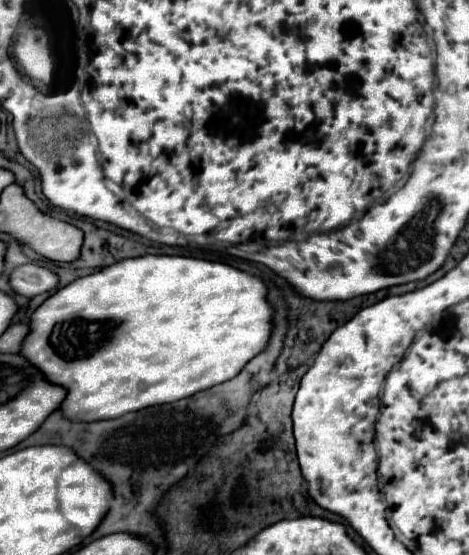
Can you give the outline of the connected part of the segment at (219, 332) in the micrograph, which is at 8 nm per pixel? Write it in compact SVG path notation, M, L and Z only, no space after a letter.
M149 254L141 258L127 258L113 266L107 266L95 274L77 278L75 282L67 284L65 288L57 290L51 298L47 298L31 316L31 334L23 342L21 354L27 354L47 374L47 380L53 380L59 386L67 388L67 398L61 406L63 412L71 420L83 420L83 422L95 422L95 420L107 420L107 418L119 418L127 412L135 412L147 406L155 404L167 404L175 402L187 396L193 396L195 392L207 390L211 386L223 384L231 378L235 378L243 366L255 358L263 348L267 346L273 332L273 306L267 302L267 286L259 276L253 276L249 272L243 272L239 268L233 268L223 262L211 262L203 258L191 258L191 256L165 256L165 254Z

